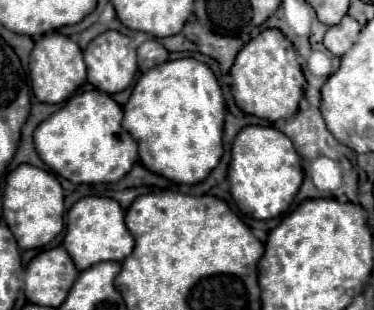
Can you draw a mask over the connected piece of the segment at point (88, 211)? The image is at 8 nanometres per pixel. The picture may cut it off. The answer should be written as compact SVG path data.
M97 196L81 198L71 206L67 214L67 232L63 246L79 270L109 260L121 262L133 250L133 238L125 228L123 208L111 198L97 198Z

